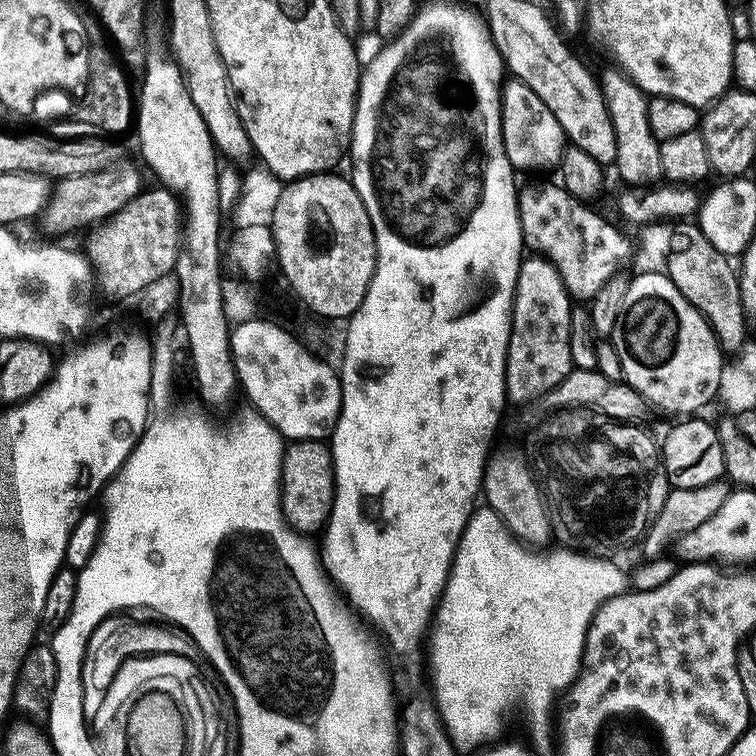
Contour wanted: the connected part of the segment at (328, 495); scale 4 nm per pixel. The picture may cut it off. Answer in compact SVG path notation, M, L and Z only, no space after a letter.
M298 440L287 445L282 473L282 503L289 524L301 534L319 533L327 525L328 516L336 501L336 467L332 461L332 449L324 440Z

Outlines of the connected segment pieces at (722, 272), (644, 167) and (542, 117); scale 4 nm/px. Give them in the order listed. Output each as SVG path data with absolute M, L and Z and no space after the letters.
M680 222L673 227L666 274L674 286L678 286L682 298L686 298L686 302L694 305L708 319L708 324L720 340L721 349L728 354L737 353L746 341L746 313L740 297L740 277L732 264L733 261L723 256L718 246L714 246L714 242L702 234L699 223Z
M625 76L622 80L608 80L608 93L604 95L604 100L616 135L617 154L614 168L620 171L621 178L628 184L655 185L661 179L662 158L660 141L652 137L648 125L648 100L645 93Z
M512 78L503 85L503 116L501 130L504 135L506 158L510 158L513 169L552 168L563 160L566 137L554 114L543 104L530 86Z

